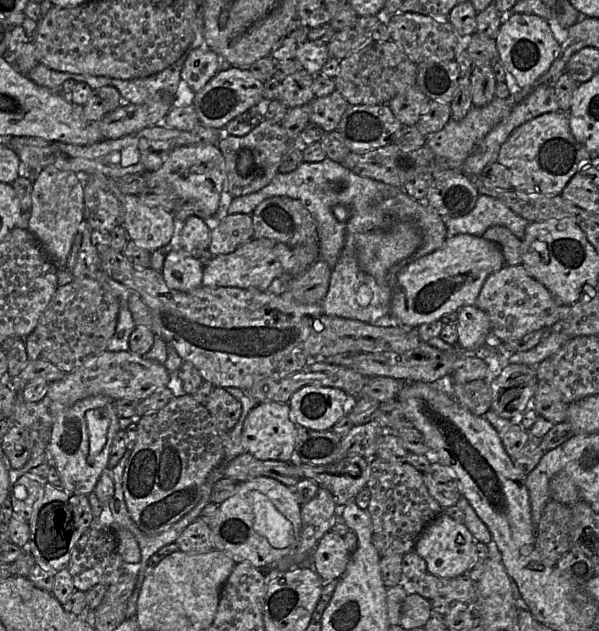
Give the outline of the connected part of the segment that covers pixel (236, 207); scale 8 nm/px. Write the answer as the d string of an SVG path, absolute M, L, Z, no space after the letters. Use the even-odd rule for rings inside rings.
M328 158L321 162L302 162L294 171L289 173L277 173L273 180L258 192L248 195L231 197L227 195L227 210L229 214L252 215L256 207L264 200L284 196L300 201L313 216L317 225L317 234L319 241L319 259L323 259L333 269L340 257L345 242L346 223L348 224L348 233L364 233L376 228L383 228L389 225L393 219L409 220L414 222L422 233L422 243L411 259L419 258L434 252L442 247L447 239L447 228L445 219L424 203L416 201L405 193L402 187L395 187L382 182L362 177L348 170L342 164L334 162ZM344 205L350 210L350 217L346 223L338 221L333 215L333 207Z

